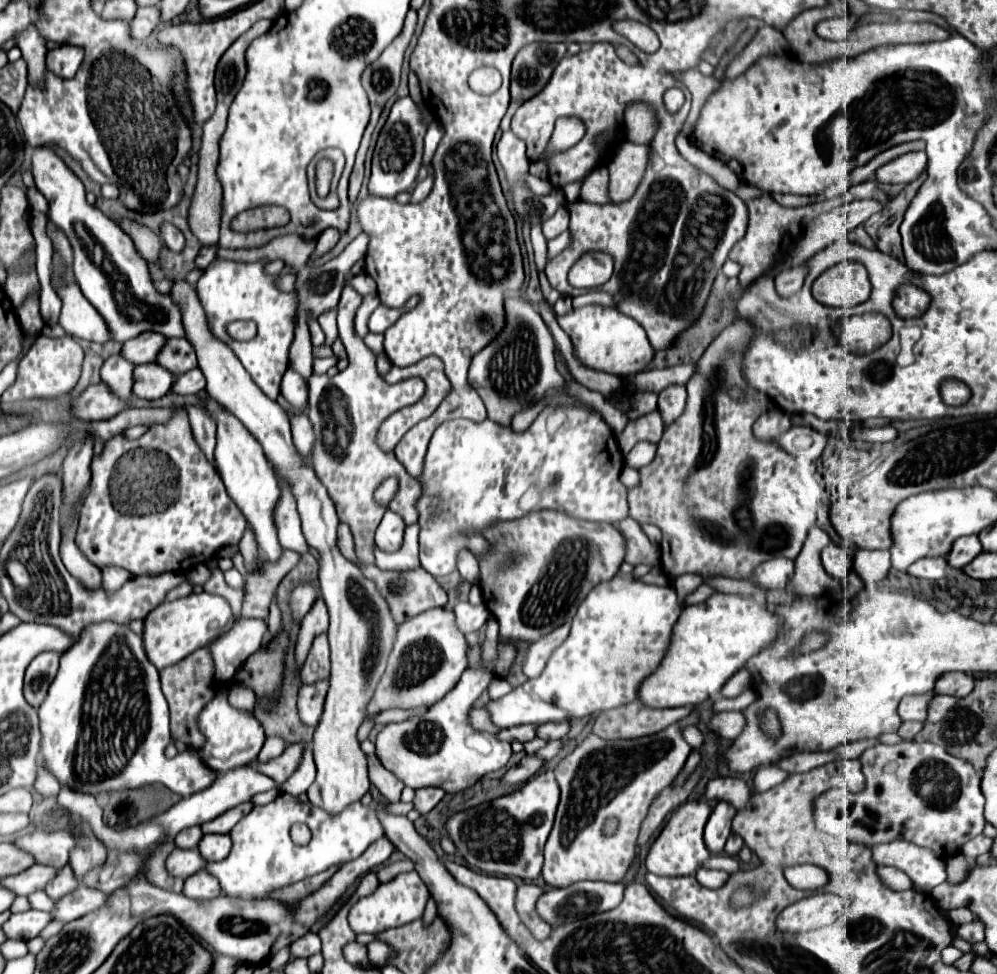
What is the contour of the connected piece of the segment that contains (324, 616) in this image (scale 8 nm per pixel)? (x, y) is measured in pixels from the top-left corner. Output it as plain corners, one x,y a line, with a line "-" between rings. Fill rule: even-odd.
318,596
314,606
310,608
310,612
302,618
302,628
300,628
300,636
298,636
298,644
296,644
296,662
298,666
304,664
304,658
312,646
312,640
328,630
328,610
324,600

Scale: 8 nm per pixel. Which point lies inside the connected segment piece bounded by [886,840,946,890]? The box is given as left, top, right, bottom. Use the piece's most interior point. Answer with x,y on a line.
925,869

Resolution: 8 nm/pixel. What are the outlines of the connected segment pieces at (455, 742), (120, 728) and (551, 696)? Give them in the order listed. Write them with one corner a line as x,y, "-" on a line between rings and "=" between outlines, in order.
492,618
486,622
486,634
482,640
482,664
468,668
454,690
430,706
422,716
412,716
404,722
386,724
376,738
376,756
382,766
392,772
408,788
438,786
450,794
474,786
484,774
504,768
512,756
508,742
496,738
496,734
480,732
470,726
470,710
480,694
494,680
494,672
484,662
498,658
498,622
=
114,622
86,626
82,632
82,642
62,654
60,670
38,708
38,716
42,732
38,758
62,788
98,796
100,792
132,790
160,782
180,796
190,796
214,782
214,778
202,770
198,752
186,750
176,758
166,758
164,750
170,744
168,704
160,690
156,666
144,652
142,638
136,636
128,626
116,626
=
620,574
614,576
612,582
594,586
572,620
570,636
552,652
544,672
538,678
526,680
524,684
514,688
506,698
492,700
486,706
494,724
500,728
510,728
520,724
540,726
546,722
566,722
570,718
584,718
588,714
598,716
602,712
638,700
640,684
656,672
670,646
672,630
680,612
682,604
672,586
652,586

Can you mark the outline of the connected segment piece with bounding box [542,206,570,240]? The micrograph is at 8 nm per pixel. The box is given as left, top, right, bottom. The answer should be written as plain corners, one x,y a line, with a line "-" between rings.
560,206
560,208
558,208
558,212
556,212
552,218
548,218
548,220
542,224
544,236
546,236
548,240
556,238
556,236
558,236
558,234
562,234
564,230
568,230
568,222
570,222
568,210

